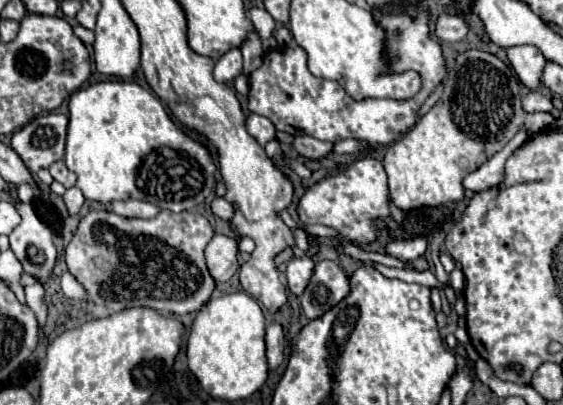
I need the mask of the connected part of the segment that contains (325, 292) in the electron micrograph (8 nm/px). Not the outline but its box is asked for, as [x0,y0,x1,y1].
[301,261,351,319]

